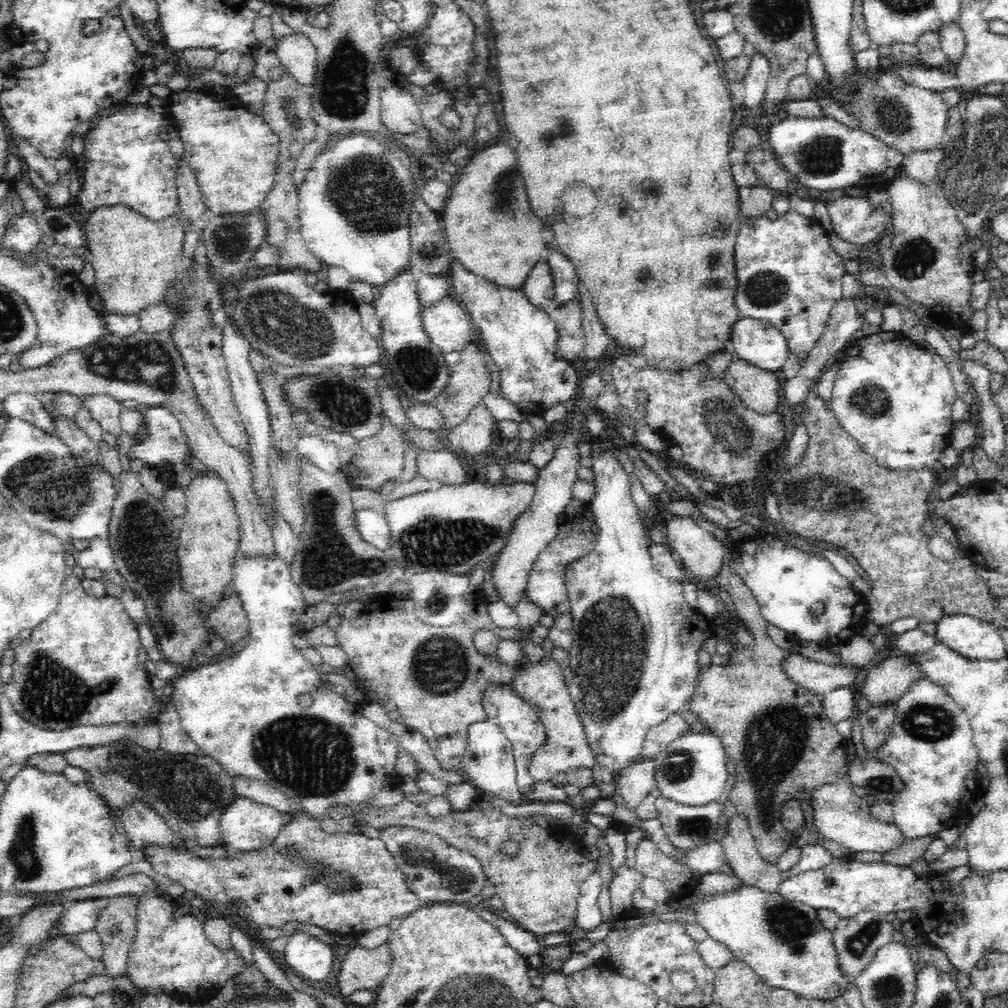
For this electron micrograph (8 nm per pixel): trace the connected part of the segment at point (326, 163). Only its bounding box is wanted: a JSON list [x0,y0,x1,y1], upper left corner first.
[299,134,414,287]

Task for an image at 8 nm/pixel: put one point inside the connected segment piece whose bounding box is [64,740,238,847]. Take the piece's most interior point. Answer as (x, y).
(189, 790)

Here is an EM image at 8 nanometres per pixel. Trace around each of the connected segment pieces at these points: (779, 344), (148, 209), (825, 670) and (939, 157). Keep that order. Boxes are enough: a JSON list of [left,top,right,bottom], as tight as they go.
[[730,318,791,372],[75,105,178,222],[782,651,885,696],[900,141,947,181]]

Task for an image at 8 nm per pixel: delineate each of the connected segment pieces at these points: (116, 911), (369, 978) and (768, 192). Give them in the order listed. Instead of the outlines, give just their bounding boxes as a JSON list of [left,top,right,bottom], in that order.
[[95,894,140,980],[337,942,391,998],[739,182,777,217]]

